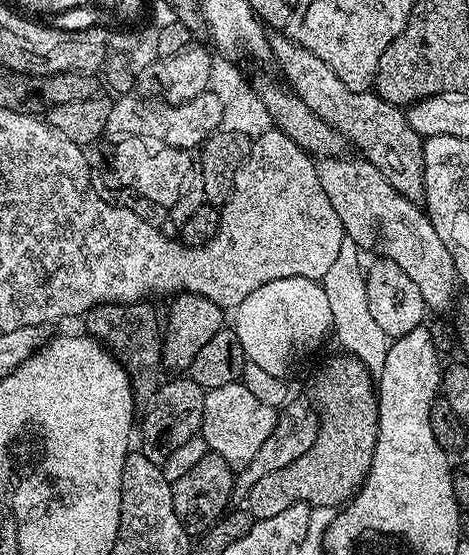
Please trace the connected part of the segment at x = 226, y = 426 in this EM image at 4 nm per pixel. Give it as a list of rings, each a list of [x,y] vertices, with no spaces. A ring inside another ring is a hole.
[[[240,382],[229,384],[207,391],[204,398],[204,418],[200,434],[204,438],[204,442],[208,442],[210,451],[220,458],[224,458],[224,462],[228,462],[231,468],[241,470],[245,464],[252,462],[252,458],[256,458],[260,446],[264,446],[264,441],[268,439],[268,434],[272,434],[272,426],[276,426],[277,417],[276,409],[268,406],[268,402],[260,402],[260,398],[256,398],[256,394],[252,394],[252,390],[248,390],[248,386],[244,386]]]

